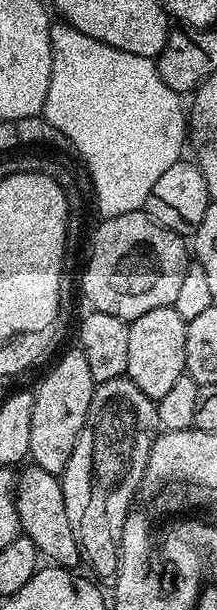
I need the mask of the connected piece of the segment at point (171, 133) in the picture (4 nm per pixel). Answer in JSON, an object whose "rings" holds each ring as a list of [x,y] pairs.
{"rings":[[[57,22],[50,27],[53,65],[51,86],[43,115],[69,139],[70,145],[85,159],[93,179],[93,196],[102,217],[131,214],[144,209],[151,186],[168,168],[182,159],[181,147],[187,144],[187,112],[181,109],[182,97],[159,78],[156,63],[148,56],[127,54],[115,46],[107,46],[87,34],[77,32],[69,24]]]}

